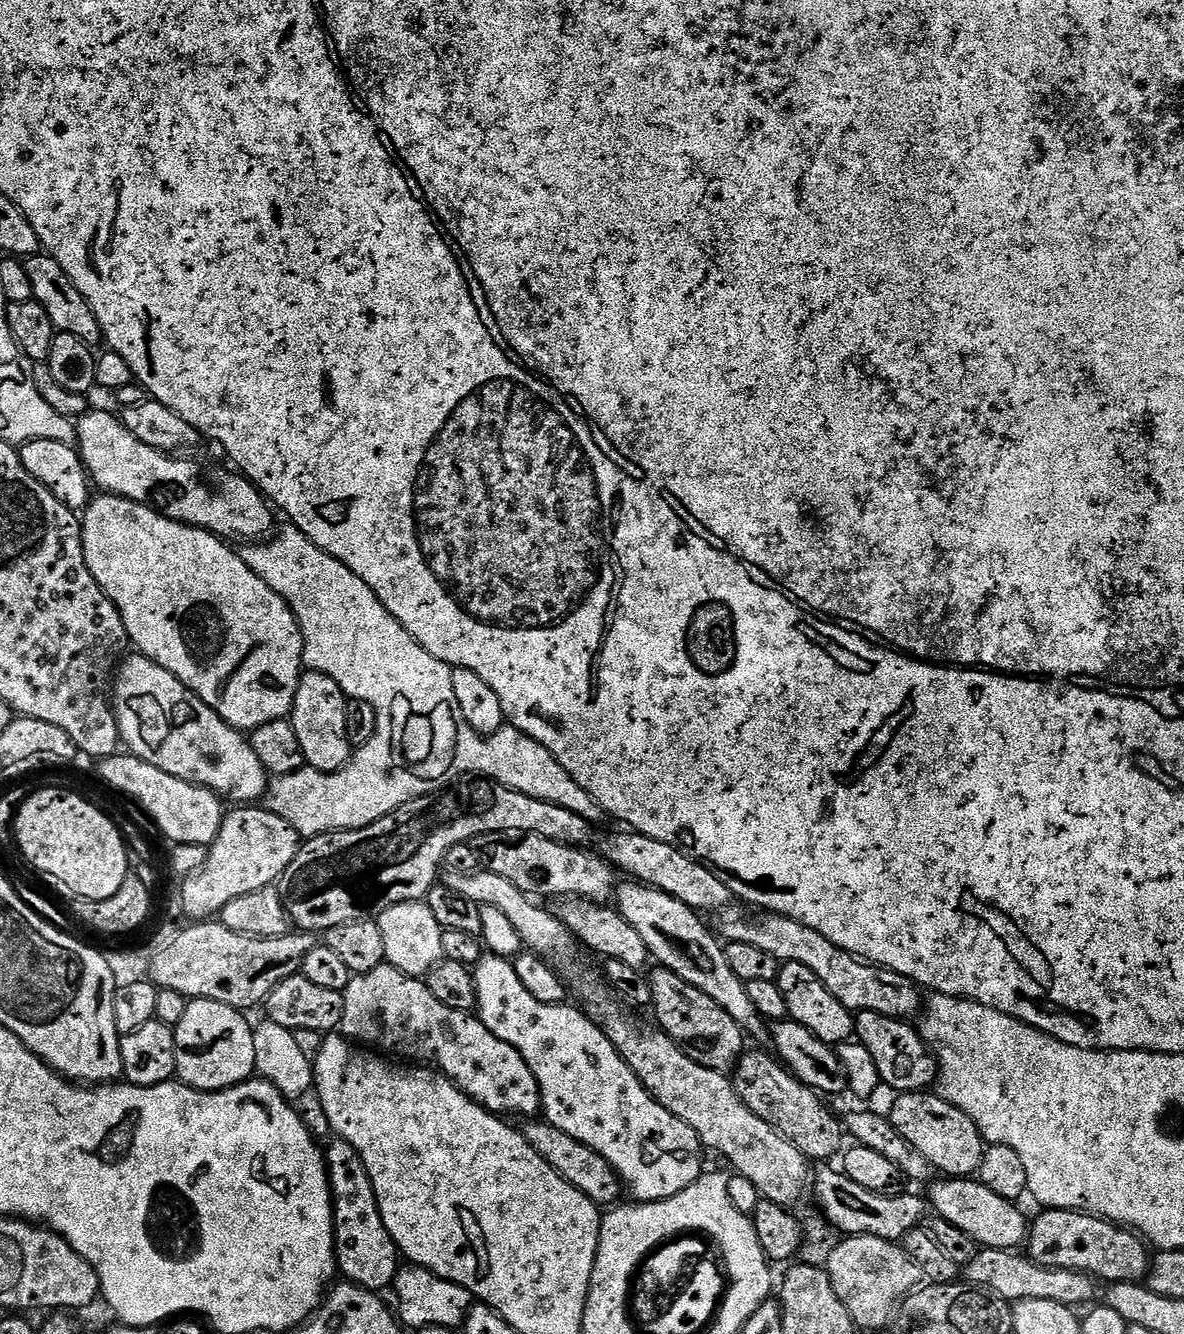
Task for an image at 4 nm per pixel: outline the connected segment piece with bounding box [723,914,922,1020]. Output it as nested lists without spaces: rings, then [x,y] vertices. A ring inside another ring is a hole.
[[[761,915],[761,920],[736,920],[724,928],[725,941],[737,940],[750,942],[750,946],[758,946],[766,950],[766,954],[774,954],[781,962],[802,962],[830,990],[842,1006],[846,1006],[853,1014],[858,1012],[873,1012],[886,1014],[895,1020],[908,1020],[915,1017],[922,1008],[921,989],[912,981],[907,980],[889,968],[878,968],[855,956],[846,950],[834,946],[830,938],[822,938],[818,930],[810,930],[810,926],[802,926],[802,922],[794,922],[785,916]]]

